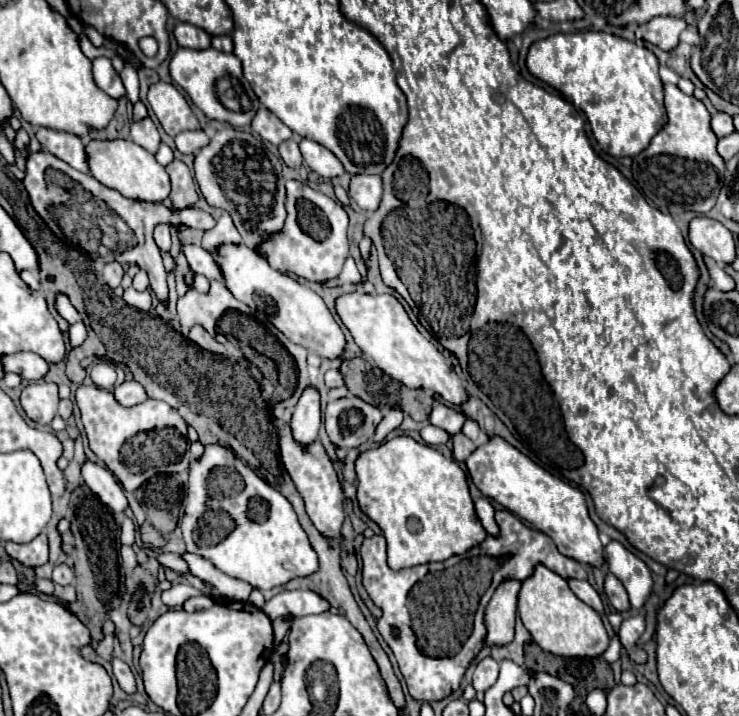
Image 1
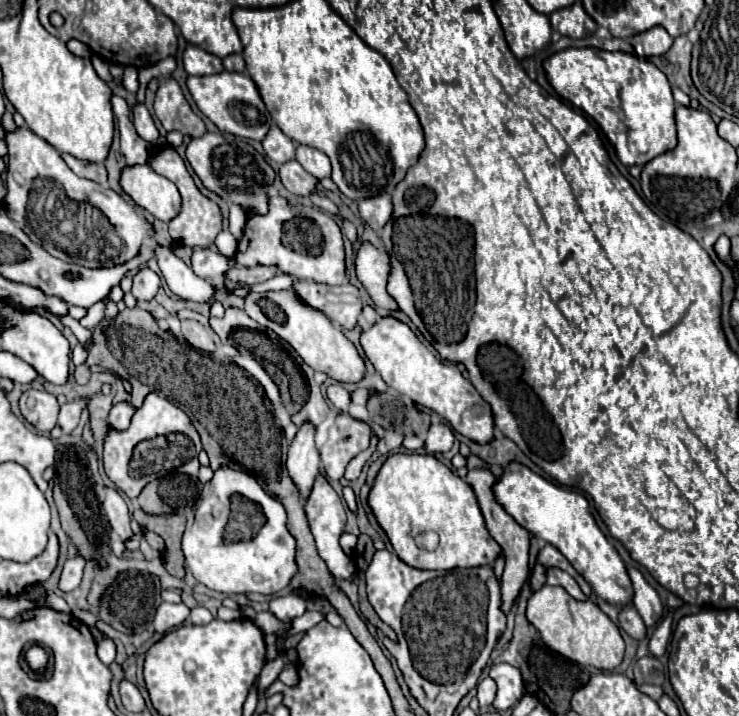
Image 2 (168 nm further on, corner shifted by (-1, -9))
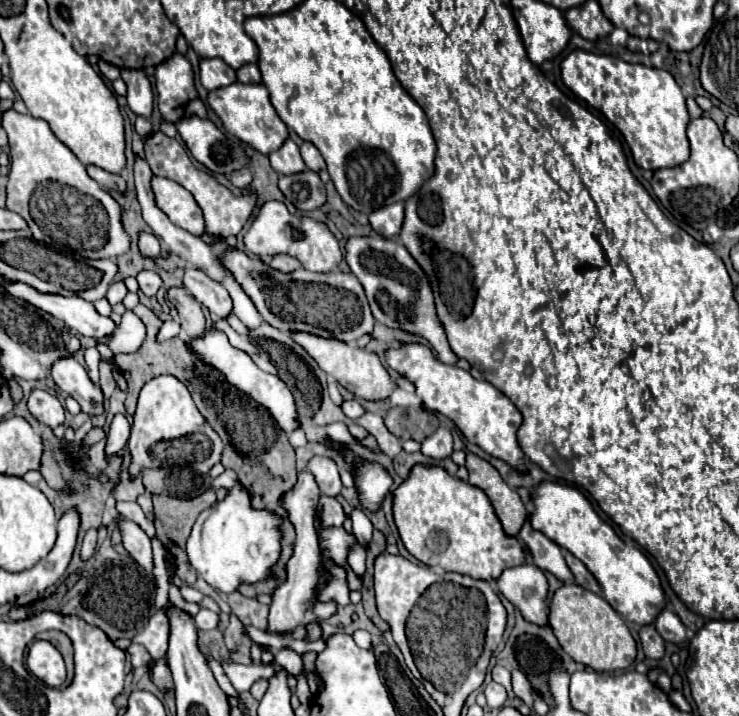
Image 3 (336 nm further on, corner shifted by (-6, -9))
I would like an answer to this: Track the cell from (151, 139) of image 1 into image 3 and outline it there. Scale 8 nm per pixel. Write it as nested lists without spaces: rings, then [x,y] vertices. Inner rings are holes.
[[[123,68],[121,78],[127,84],[127,102],[129,108],[145,118],[151,118],[153,110],[153,88],[145,74],[145,70],[135,68]]]

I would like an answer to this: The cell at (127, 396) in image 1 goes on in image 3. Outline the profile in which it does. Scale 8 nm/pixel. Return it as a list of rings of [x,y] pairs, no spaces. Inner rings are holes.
[[[117,414],[111,422],[111,428],[109,428],[109,434],[107,434],[107,444],[105,444],[105,456],[107,460],[111,460],[113,456],[119,454],[119,450],[125,448],[127,440],[129,440],[129,422],[123,414]]]

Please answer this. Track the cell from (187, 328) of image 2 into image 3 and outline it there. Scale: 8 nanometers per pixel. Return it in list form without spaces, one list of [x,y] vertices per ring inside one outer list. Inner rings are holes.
[[[173,286],[167,290],[167,300],[177,308],[181,328],[187,336],[197,338],[205,332],[205,316],[201,304],[187,292],[185,286]]]

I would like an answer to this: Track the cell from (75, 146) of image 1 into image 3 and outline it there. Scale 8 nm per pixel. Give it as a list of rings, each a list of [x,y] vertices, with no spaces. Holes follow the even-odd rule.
[[[87,166],[87,174],[101,186],[101,188],[107,188],[107,190],[117,190],[119,194],[125,194],[127,192],[127,186],[125,186],[125,180],[119,176],[119,174],[111,174],[111,172],[105,172],[97,166]]]

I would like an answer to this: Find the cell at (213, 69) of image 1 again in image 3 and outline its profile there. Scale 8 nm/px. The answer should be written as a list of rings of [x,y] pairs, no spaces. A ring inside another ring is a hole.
[[[231,84],[219,90],[209,92],[209,106],[215,110],[215,114],[221,118],[225,130],[233,136],[237,136],[241,142],[253,146],[261,154],[271,154],[275,148],[281,148],[283,142],[289,138],[287,124],[277,116],[269,92],[263,84]]]

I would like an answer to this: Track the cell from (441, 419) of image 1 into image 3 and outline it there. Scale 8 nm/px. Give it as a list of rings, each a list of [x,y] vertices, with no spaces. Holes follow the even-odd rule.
[[[439,428],[433,436],[429,436],[423,446],[421,446],[421,452],[433,460],[443,460],[443,458],[449,458],[451,452],[453,452],[453,436],[449,430],[445,428]]]

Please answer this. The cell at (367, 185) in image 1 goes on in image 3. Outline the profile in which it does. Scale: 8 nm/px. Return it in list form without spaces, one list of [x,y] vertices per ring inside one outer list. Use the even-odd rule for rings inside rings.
[[[395,202],[391,206],[383,206],[375,212],[371,212],[369,222],[373,230],[385,238],[397,236],[403,226],[403,202]]]

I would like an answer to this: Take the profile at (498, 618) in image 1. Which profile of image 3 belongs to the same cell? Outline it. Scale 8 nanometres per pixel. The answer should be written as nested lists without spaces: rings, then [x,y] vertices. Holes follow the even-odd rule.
[[[467,452],[465,466],[469,470],[469,484],[481,488],[487,494],[505,532],[511,536],[517,536],[519,528],[527,518],[527,508],[521,502],[519,494],[513,488],[509,488],[499,476],[499,472],[477,454]]]

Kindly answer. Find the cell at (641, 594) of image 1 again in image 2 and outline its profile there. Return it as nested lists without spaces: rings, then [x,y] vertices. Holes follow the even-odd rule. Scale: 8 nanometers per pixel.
[[[628,568],[628,576],[632,580],[632,590],[634,590],[632,596],[634,608],[638,610],[646,626],[656,626],[664,614],[664,606],[658,592],[646,582],[646,578],[636,568]]]

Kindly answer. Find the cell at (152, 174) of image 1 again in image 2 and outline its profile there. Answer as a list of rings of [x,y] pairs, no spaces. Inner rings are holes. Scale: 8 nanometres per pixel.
[[[148,162],[124,166],[120,170],[120,188],[122,192],[146,208],[158,220],[170,222],[180,208],[180,192],[178,188],[164,176],[156,174]]]

